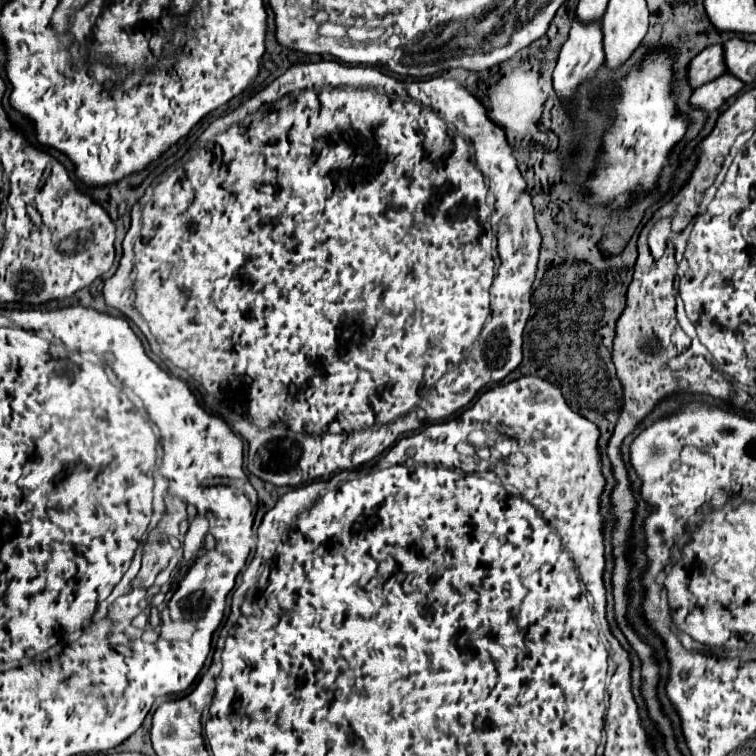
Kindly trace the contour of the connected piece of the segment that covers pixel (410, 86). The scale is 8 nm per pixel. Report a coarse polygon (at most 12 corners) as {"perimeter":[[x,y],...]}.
{"perimeter":[[320,60],[132,208],[106,306],[260,480],[522,362],[456,80]]}

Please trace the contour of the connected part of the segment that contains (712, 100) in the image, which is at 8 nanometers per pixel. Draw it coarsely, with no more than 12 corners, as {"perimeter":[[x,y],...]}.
{"perimeter":[[732,74],[694,90],[690,104],[718,110],[746,84]]}

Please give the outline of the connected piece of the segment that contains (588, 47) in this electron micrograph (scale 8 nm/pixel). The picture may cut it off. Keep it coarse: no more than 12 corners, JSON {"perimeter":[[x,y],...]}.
{"perimeter":[[574,18],[554,68],[566,102],[604,60],[600,22]]}

